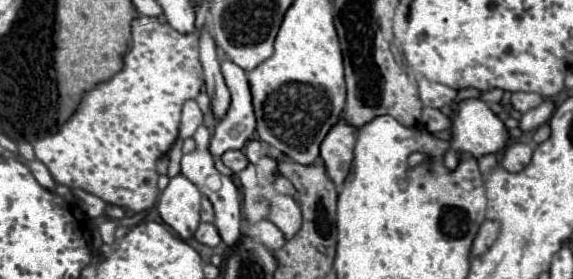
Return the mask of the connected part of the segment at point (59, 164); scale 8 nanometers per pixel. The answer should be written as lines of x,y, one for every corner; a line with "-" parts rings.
139,17
133,21
132,30
132,47
131,51
125,55
125,67
121,73
117,73
111,81
107,83
101,83
97,85
95,89
91,89
89,93
85,93
77,113
65,123
65,127
61,127
59,133
55,135
49,135
45,139
39,139
35,143
35,157
47,165
51,177
59,183
59,185
67,185
71,189
83,189
91,195
97,195
101,197
105,203
109,205
117,205
117,207
127,207
127,209
133,209
135,213
141,213
141,211
149,211
155,201
157,201
157,195
159,195
159,189
157,189
157,179
155,179
155,159
163,157
167,153
167,149
175,143
177,135
179,135
179,121
181,121
181,107
187,99
195,99
199,95
199,89
201,89
201,83
203,83
203,71
201,71
201,63
199,63
199,39
197,39
197,33
193,35
181,35
177,31
173,31
173,27
169,27
167,23
159,23
157,19
145,19
145,17

